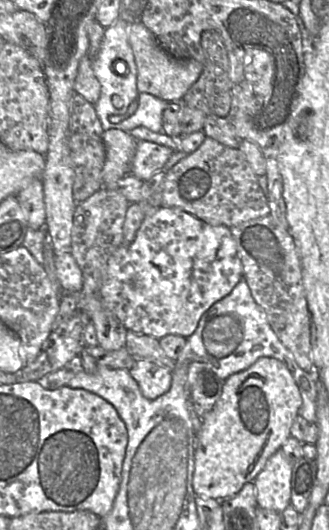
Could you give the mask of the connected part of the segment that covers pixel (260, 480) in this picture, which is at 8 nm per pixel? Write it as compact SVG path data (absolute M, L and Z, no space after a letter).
M281 448L268 459L253 481L258 507L281 513L291 505L292 467Z

